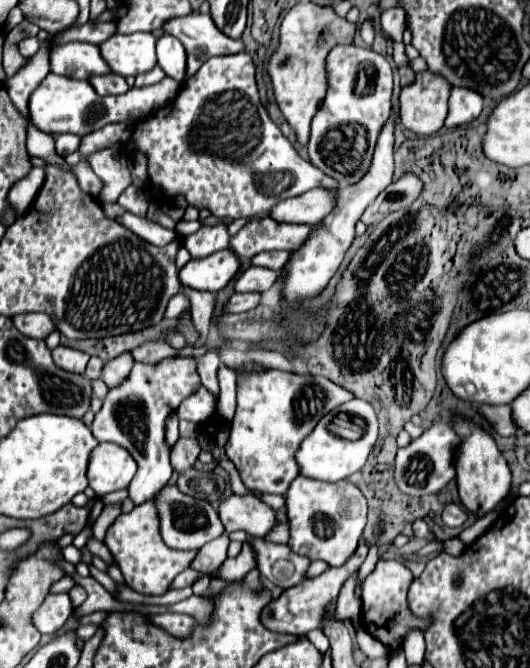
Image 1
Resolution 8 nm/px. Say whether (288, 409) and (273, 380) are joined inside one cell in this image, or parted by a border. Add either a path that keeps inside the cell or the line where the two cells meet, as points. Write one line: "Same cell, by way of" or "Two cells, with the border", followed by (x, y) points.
Same cell, by way of (278, 395)

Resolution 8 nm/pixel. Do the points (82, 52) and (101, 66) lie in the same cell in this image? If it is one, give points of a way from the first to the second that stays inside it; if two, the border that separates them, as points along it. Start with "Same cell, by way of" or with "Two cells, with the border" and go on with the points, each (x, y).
Same cell, by way of (87, 60)

